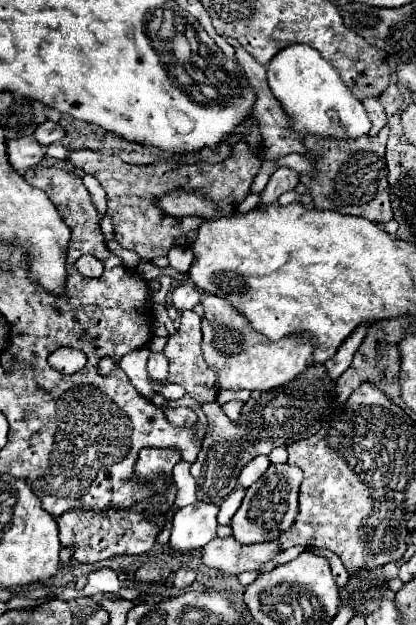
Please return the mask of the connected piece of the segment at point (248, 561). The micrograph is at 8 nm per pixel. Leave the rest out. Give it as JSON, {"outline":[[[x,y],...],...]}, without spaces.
{"outline":[[[230,536],[230,538],[210,540],[202,548],[202,562],[210,568],[238,576],[240,572],[246,572],[246,570],[260,572],[262,566],[274,560],[278,554],[282,554],[282,546],[278,540],[272,540],[266,544],[240,546]]]}

